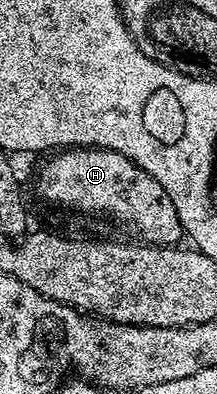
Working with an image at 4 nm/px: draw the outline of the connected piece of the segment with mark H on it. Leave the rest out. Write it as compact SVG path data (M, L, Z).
M68 148L51 155L46 165L38 172L38 192L50 204L59 204L62 208L71 208L74 212L99 212L102 216L111 216L130 228L135 228L150 246L174 246L183 239L182 223L168 198L168 190L156 182L143 168L136 166L124 154L107 148Z

